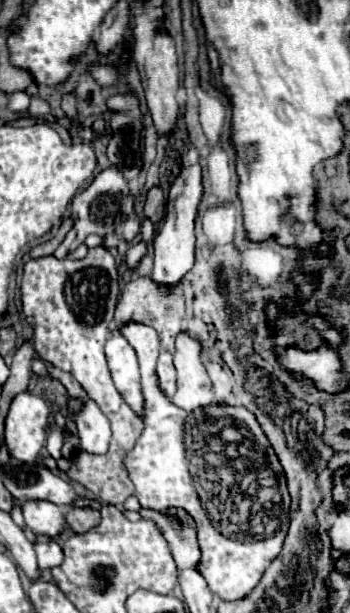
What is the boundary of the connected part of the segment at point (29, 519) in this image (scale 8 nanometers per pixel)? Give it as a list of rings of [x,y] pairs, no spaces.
[[[41,500],[25,502],[23,518],[27,528],[31,528],[37,536],[55,538],[65,530],[63,510],[51,502],[41,502]]]

